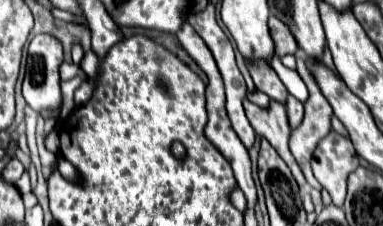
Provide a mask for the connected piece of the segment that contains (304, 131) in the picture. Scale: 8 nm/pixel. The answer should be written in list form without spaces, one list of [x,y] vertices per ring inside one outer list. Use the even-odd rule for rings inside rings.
[[[298,51],[296,53],[296,61],[298,61],[298,73],[300,77],[304,79],[308,91],[310,91],[310,97],[308,101],[304,103],[304,121],[300,123],[300,127],[296,127],[290,135],[290,151],[294,155],[294,159],[298,161],[306,181],[314,189],[322,190],[322,185],[318,183],[316,177],[312,175],[312,169],[310,169],[310,159],[312,159],[312,151],[316,149],[318,141],[322,137],[326,137],[330,133],[330,117],[332,117],[332,107],[328,105],[328,101],[324,99],[324,95],[320,93],[318,85],[314,83],[314,79],[308,75],[310,71],[306,69],[306,63],[304,63],[304,53]]]

